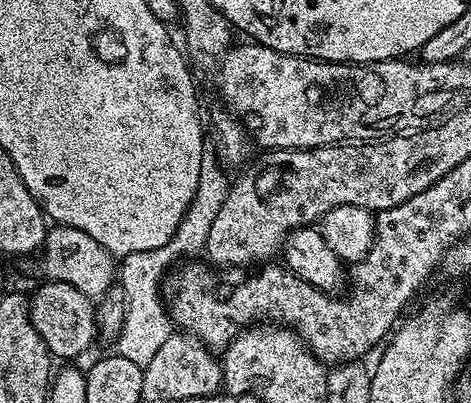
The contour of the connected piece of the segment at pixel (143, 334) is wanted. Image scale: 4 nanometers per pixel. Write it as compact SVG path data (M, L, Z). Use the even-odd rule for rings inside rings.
M205 153L202 157L202 169L198 173L196 196L192 198L182 217L176 236L158 249L130 253L119 264L118 287L124 300L124 320L120 331L114 336L114 351L115 354L134 361L134 365L147 367L150 361L154 361L154 353L158 353L162 344L174 334L172 317L162 298L162 280L169 274L173 265L179 264L185 257L195 256L192 254L203 248L210 233L210 225L214 225L214 217L218 217L218 209L222 209L222 201L226 201L230 186L229 176L224 176L223 169L225 170L215 154Z

